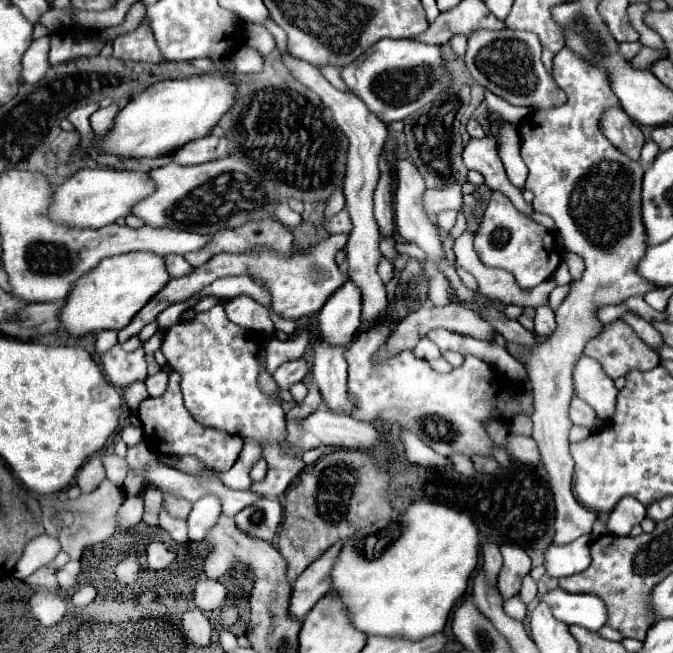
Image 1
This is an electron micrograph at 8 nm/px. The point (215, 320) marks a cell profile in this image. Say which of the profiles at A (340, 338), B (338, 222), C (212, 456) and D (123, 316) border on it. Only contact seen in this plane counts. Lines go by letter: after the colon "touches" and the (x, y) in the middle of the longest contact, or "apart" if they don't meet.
A: apart
B: apart
C: touches (192, 415)
D: apart

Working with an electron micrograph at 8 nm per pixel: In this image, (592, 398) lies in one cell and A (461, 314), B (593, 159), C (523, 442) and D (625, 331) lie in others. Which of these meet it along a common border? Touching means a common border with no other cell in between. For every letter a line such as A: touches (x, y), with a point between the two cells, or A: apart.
A: apart
B: touches (572, 373)
C: apart
D: touches (600, 365)

